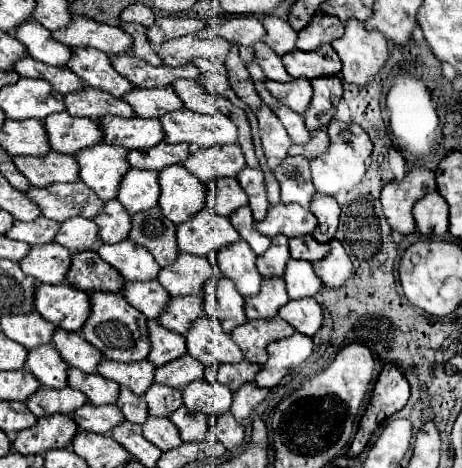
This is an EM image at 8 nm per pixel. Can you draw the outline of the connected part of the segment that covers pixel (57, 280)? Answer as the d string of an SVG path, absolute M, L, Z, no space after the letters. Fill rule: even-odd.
M58 243L34 245L28 257L20 261L20 267L26 275L48 285L66 283L66 273L70 265L72 253L66 247L60 247Z

